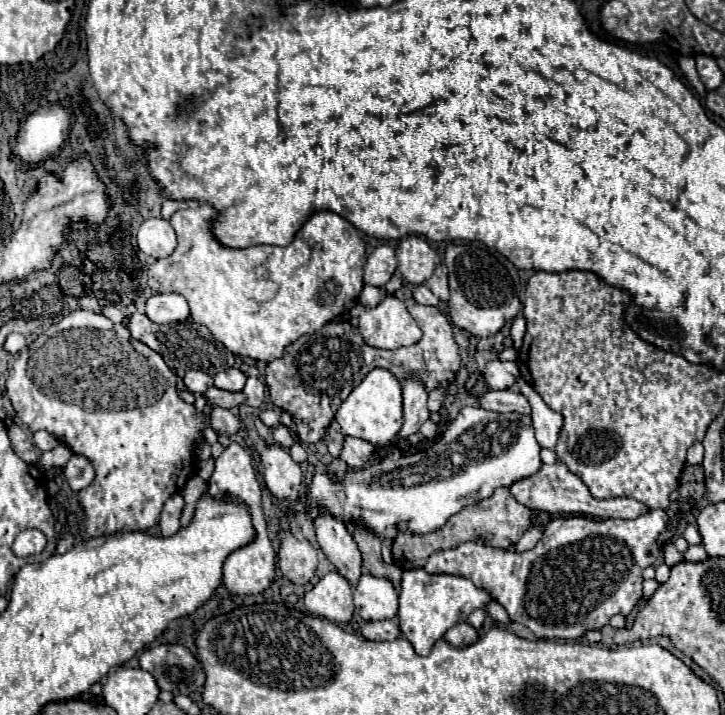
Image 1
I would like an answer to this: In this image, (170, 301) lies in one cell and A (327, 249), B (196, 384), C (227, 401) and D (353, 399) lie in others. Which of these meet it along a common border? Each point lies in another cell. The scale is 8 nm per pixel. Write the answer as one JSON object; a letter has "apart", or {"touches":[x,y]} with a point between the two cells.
{"A":{"touches":[179,294]},"B":"apart","C":"apart","D":"apart"}

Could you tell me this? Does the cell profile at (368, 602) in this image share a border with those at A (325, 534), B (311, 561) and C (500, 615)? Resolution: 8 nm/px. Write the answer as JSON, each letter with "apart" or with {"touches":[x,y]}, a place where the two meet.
{"A":{"touches":[358,580]},"B":"apart","C":"apart"}

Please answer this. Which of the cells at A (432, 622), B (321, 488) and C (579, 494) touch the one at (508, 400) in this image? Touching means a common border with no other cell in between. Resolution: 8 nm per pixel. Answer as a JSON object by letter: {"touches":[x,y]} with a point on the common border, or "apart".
{"A":"apart","B":{"touches":[503,412]},"C":"apart"}

